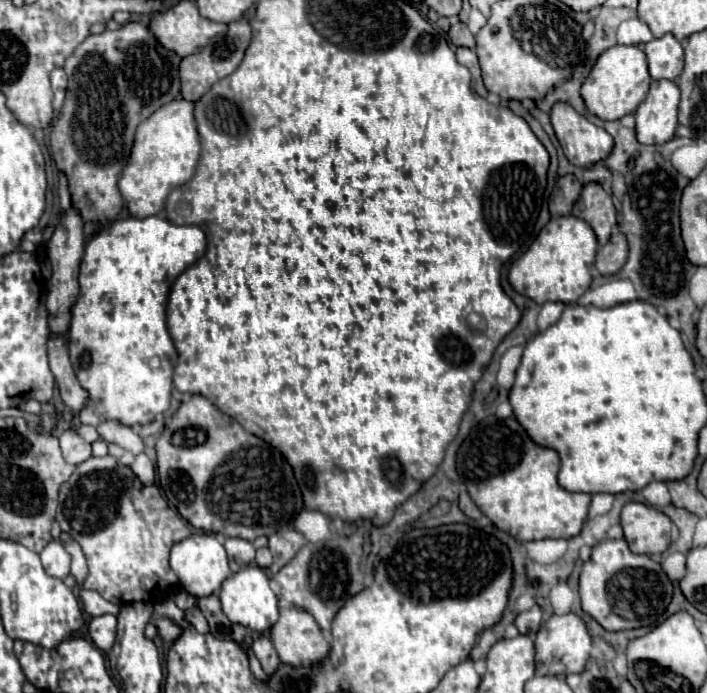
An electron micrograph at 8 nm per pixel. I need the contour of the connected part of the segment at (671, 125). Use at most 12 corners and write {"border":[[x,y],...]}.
{"border":[[652,80],[634,112],[636,140],[664,144],[678,126],[680,88]]}

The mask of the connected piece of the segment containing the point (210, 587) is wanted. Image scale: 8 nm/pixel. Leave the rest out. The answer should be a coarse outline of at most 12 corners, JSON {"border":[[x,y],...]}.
{"border":[[206,532],[176,542],[170,566],[196,598],[232,574],[224,546]]}

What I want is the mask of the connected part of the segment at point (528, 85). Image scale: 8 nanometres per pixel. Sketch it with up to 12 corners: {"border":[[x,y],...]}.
{"border":[[492,14],[476,36],[484,86],[540,100],[570,70],[552,68]]}

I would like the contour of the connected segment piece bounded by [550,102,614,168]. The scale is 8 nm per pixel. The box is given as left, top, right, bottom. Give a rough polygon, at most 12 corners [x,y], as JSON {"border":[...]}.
{"border":[[556,102],[550,120],[574,166],[604,160],[614,146],[604,128],[570,104]]}

